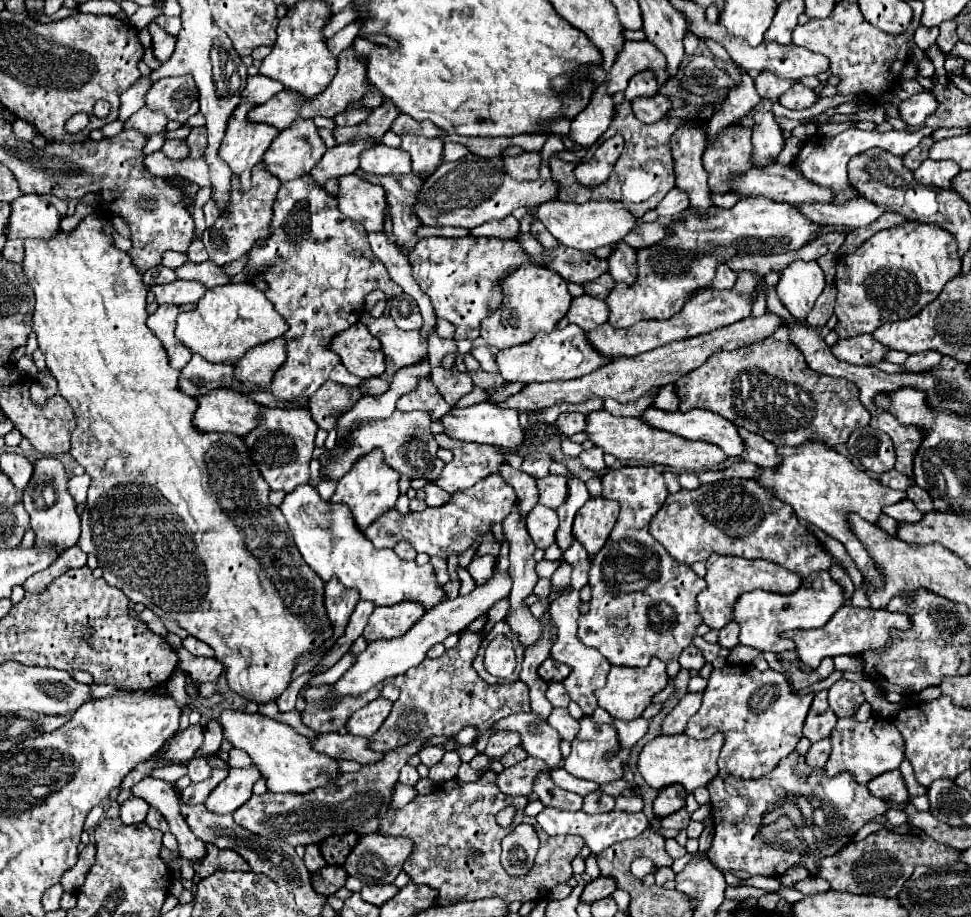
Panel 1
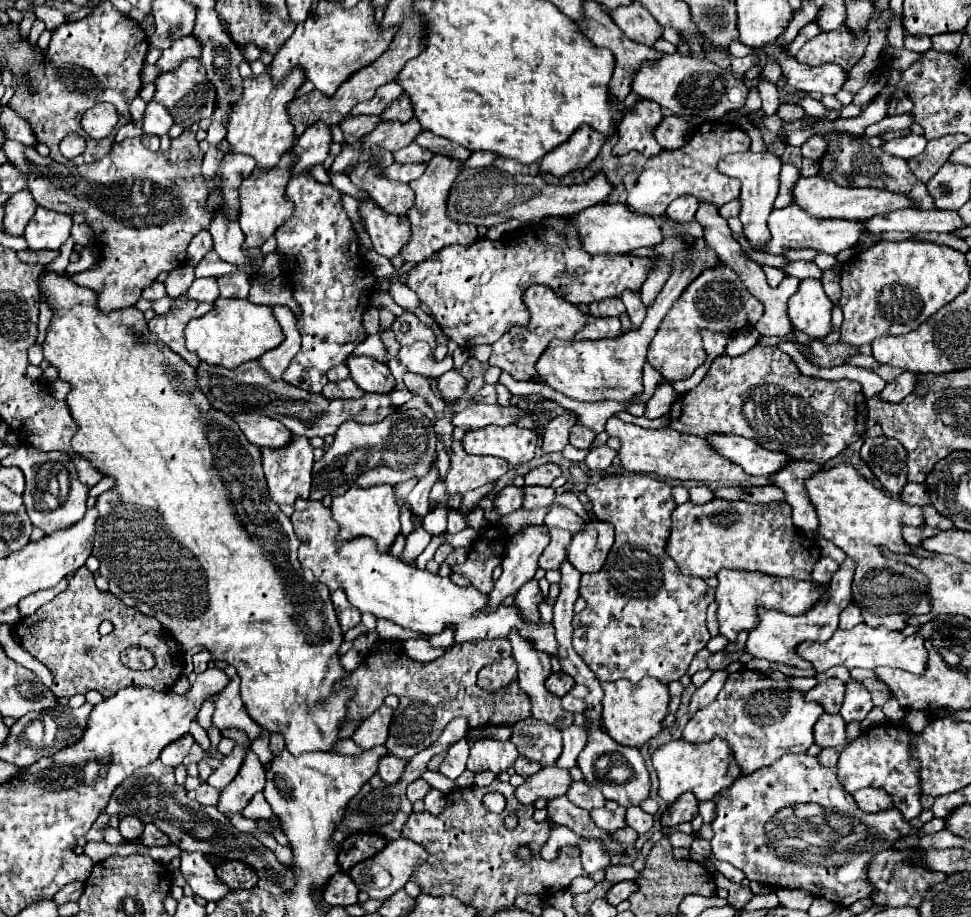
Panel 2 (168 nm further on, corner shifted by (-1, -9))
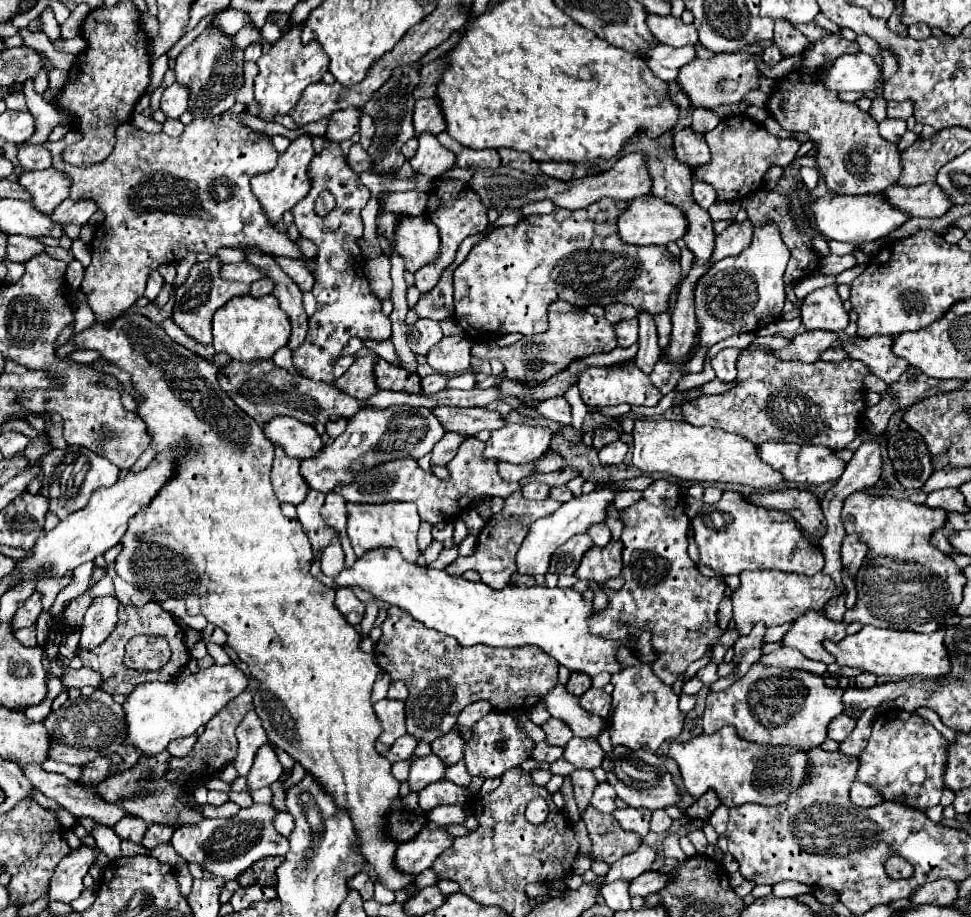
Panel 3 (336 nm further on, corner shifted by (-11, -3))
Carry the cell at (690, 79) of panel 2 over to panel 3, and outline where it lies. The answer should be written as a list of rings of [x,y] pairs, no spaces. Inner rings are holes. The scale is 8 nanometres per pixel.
[[[738,51],[738,53],[724,53],[716,55],[714,59],[702,61],[694,59],[692,63],[684,65],[680,69],[678,81],[682,83],[686,95],[692,101],[692,107],[708,107],[714,109],[718,105],[734,105],[738,103],[748,91],[760,87],[760,69],[758,69],[758,57],[748,51]]]

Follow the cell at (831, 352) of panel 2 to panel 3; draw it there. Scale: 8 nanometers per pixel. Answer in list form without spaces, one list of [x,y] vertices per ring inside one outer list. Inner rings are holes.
[[[804,331],[802,335],[796,335],[790,345],[784,349],[770,351],[780,361],[804,361],[814,363],[818,361],[818,355],[824,349],[830,349],[832,343],[838,339],[836,333],[824,333],[824,331]]]

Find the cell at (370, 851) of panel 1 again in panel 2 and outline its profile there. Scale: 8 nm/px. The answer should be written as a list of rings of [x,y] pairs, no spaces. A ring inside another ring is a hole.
[[[396,839],[396,841],[388,841],[386,847],[380,853],[376,853],[374,857],[354,865],[348,871],[348,875],[354,879],[354,883],[360,891],[370,895],[370,899],[380,899],[382,901],[382,899],[388,899],[388,895],[402,889],[404,883],[410,879],[410,875],[426,861],[426,857],[428,857],[428,853],[422,845],[418,845],[410,839]]]

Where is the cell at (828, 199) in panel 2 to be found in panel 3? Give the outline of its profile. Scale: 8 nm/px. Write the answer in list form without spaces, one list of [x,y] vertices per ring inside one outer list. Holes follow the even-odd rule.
[[[924,183],[918,187],[900,187],[900,185],[890,185],[884,195],[888,201],[914,215],[914,217],[942,217],[946,215],[954,203],[948,199],[948,195],[936,185],[936,183]]]

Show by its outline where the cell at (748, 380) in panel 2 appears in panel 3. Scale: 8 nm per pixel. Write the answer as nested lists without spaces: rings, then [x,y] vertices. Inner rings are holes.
[[[744,351],[738,357],[738,385],[720,395],[702,395],[690,403],[682,405],[684,421],[702,427],[718,427],[728,433],[742,435],[752,443],[760,445],[766,441],[784,441],[800,445],[826,445],[832,449],[844,449],[854,437],[860,421],[860,413],[866,407],[862,379],[868,369],[862,361],[844,359],[840,363],[800,363],[800,361],[778,361],[768,351]]]

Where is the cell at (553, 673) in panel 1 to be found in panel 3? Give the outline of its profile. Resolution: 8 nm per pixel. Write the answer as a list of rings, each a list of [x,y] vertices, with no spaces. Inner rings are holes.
[[[572,673],[570,679],[568,679],[568,685],[566,685],[566,689],[576,697],[584,695],[590,687],[592,687],[592,679],[584,673]]]

